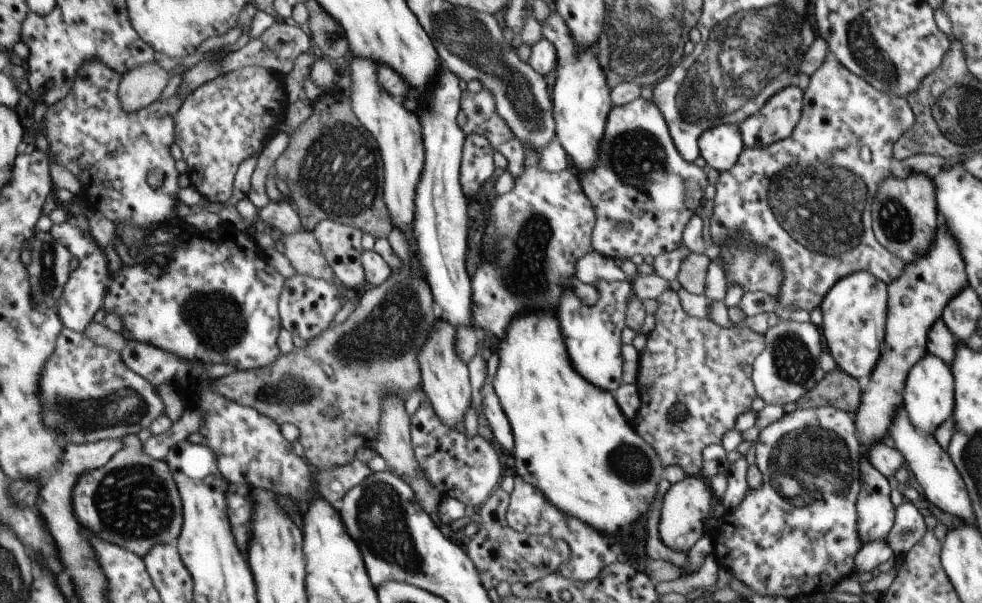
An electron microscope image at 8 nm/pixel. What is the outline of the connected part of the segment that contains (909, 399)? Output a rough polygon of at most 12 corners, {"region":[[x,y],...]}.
{"region":[[925,354],[903,390],[909,422],[933,436],[953,414],[949,364]]}

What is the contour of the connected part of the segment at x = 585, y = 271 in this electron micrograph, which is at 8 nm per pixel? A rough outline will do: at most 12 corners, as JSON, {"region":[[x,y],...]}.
{"region":[[587,252],[575,262],[575,278],[615,282],[627,276],[613,258]]}

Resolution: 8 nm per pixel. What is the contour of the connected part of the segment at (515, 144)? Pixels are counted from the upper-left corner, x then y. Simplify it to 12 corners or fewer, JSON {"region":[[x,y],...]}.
{"region":[[489,90],[461,92],[457,126],[487,136],[517,180],[525,148]]}

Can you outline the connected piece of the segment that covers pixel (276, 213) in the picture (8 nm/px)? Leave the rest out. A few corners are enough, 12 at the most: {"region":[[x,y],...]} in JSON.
{"region":[[291,200],[269,202],[259,210],[263,224],[283,236],[303,228]]}

